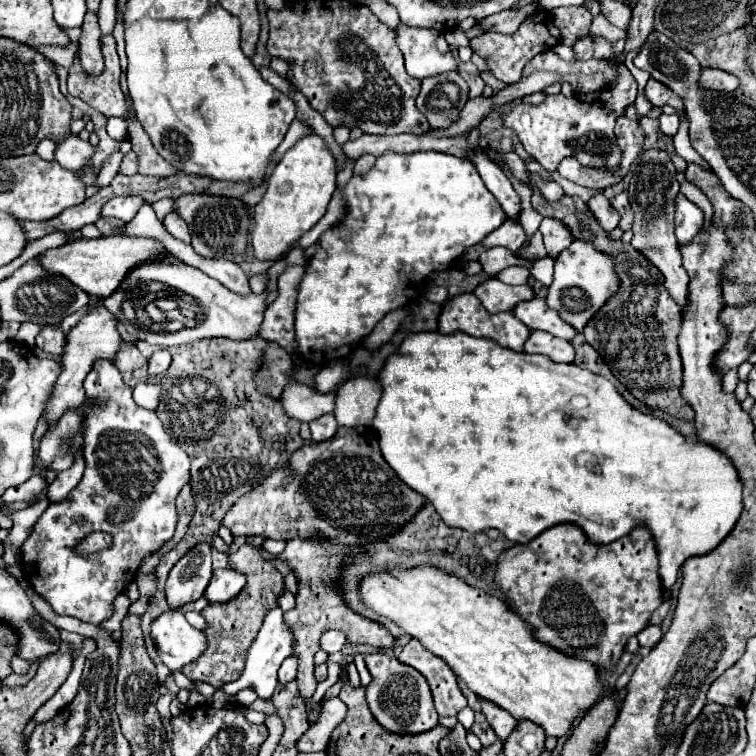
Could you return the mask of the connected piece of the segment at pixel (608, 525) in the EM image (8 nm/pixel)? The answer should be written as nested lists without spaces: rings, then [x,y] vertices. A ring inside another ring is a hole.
[[[412,332],[402,340],[400,348],[386,358],[376,380],[382,388],[382,398],[376,408],[372,426],[378,432],[382,456],[404,484],[422,494],[436,508],[436,512],[448,526],[464,528],[468,532],[498,528],[512,542],[530,542],[550,526],[556,526],[560,522],[572,522],[578,524],[592,542],[610,544],[612,540],[626,536],[634,526],[644,524],[650,528],[656,540],[660,556],[660,580],[664,588],[670,590],[684,560],[696,554],[710,552],[718,542],[728,536],[742,512],[742,482],[738,480],[736,468],[722,452],[698,440],[684,440],[684,436],[678,434],[664,420],[634,410],[606,378],[592,374],[590,370],[584,370],[576,364],[558,364],[550,362],[542,354],[514,352],[490,338],[474,338],[464,332],[454,332],[446,336],[440,332]]]

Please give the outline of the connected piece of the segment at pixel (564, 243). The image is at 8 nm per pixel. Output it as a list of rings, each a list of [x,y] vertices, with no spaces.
[[[544,218],[540,224],[540,232],[544,234],[544,246],[548,250],[548,256],[554,258],[574,240],[570,228],[566,228],[566,224],[556,218]]]

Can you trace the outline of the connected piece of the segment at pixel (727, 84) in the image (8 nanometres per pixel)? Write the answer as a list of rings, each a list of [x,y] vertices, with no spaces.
[[[704,68],[700,74],[700,88],[704,90],[718,90],[718,92],[732,92],[736,90],[736,86],[740,84],[736,76],[722,72],[722,70],[712,70],[712,68]]]

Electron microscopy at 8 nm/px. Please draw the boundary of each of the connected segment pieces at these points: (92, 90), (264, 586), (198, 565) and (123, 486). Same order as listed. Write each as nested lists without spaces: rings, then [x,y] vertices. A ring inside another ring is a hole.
[[[114,36],[102,38],[102,54],[104,54],[104,72],[98,78],[90,78],[84,74],[78,56],[68,74],[68,92],[76,98],[82,98],[86,104],[102,112],[104,116],[126,116],[124,92],[120,90],[120,62],[116,54]]]
[[[252,544],[240,546],[238,552],[230,556],[228,568],[246,574],[248,584],[230,602],[226,602],[226,604],[210,604],[210,606],[206,606],[202,610],[202,616],[204,616],[204,620],[208,624],[202,630],[206,634],[206,638],[208,638],[208,646],[198,656],[198,660],[194,660],[194,662],[190,662],[190,664],[186,664],[182,668],[182,672],[190,680],[208,682],[214,688],[220,688],[222,684],[232,682],[232,680],[236,680],[242,674],[246,652],[248,652],[250,644],[254,642],[254,636],[258,634],[258,628],[262,626],[264,616],[272,608],[278,606],[278,596],[282,596],[282,592],[286,590],[284,576],[280,574],[276,564],[278,564],[278,558],[262,558],[260,548],[252,546]]]
[[[208,542],[190,548],[168,574],[166,600],[172,610],[198,600],[212,576],[212,546]]]
[[[96,360],[90,374],[84,380],[88,400],[106,400],[98,412],[90,412],[84,432],[84,450],[86,470],[80,484],[70,492],[70,496],[58,504],[50,504],[46,512],[36,520],[30,536],[20,548],[20,564],[24,568],[26,580],[32,588],[52,606],[60,616],[74,616],[78,620],[100,624],[114,614],[114,598],[126,590],[126,586],[138,574],[142,560],[156,550],[160,550],[168,540],[172,540],[176,530],[176,496],[190,482],[190,458],[184,448],[174,444],[166,434],[162,422],[152,410],[136,406],[132,400],[132,390],[122,382],[122,374],[110,360]],[[104,530],[114,536],[114,546],[90,556],[74,554],[74,544],[86,532]]]

